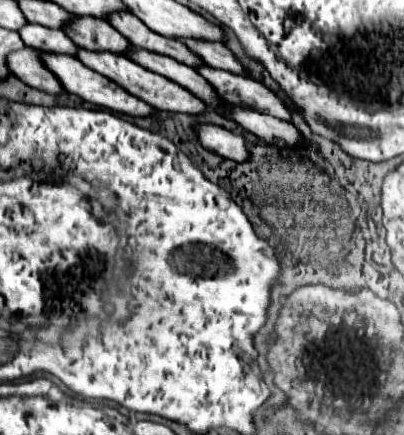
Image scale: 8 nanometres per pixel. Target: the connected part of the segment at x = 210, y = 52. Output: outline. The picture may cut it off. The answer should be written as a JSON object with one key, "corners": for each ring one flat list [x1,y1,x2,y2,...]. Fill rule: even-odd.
{"corners":[[176,38,176,40,182,40,186,44,186,48,190,52,198,54,208,66,214,66,220,70,230,70,236,74,244,74,242,64,232,56,232,52,224,44,206,42,206,40,198,40,198,38]]}

